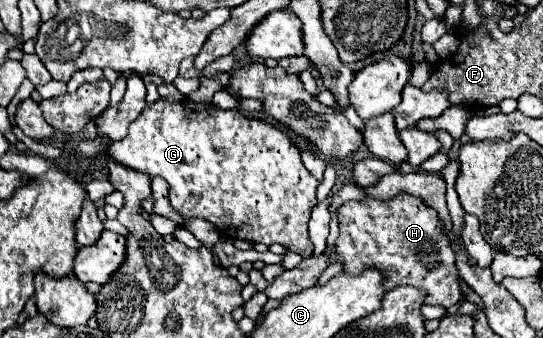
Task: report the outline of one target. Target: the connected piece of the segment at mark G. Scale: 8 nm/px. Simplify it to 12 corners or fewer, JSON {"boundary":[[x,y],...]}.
{"boundary":[[158,100],[108,156],[228,236],[312,256],[318,180],[276,126]]}

